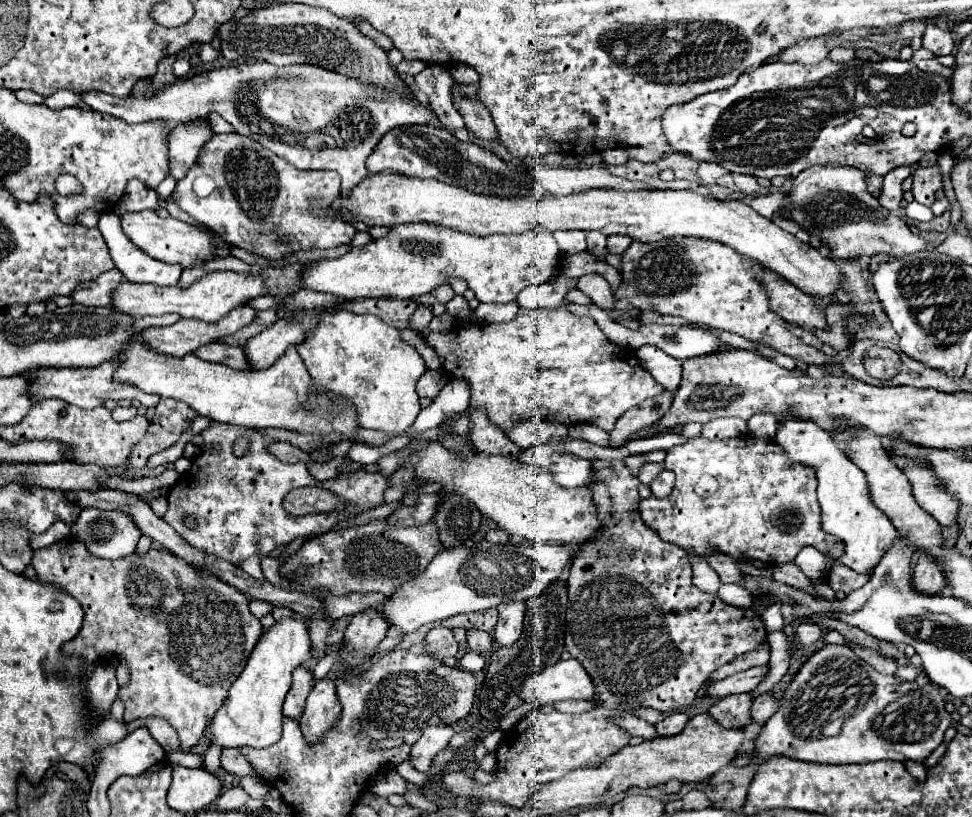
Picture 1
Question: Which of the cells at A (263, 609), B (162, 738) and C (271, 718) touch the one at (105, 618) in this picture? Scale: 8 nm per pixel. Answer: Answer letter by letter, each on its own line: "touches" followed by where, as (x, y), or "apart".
A: touches (250, 610)
B: touches (164, 719)
C: touches (232, 683)

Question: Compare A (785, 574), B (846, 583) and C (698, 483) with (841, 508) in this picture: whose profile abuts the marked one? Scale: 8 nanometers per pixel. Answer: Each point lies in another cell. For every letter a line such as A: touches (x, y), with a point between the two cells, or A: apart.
A: apart
B: touches (852, 569)
C: touches (816, 494)

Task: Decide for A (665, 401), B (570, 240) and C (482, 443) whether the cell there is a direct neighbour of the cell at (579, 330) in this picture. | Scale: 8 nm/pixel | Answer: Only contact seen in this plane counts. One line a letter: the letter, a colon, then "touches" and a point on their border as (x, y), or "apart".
A: touches (635, 406)
B: apart
C: touches (488, 417)

